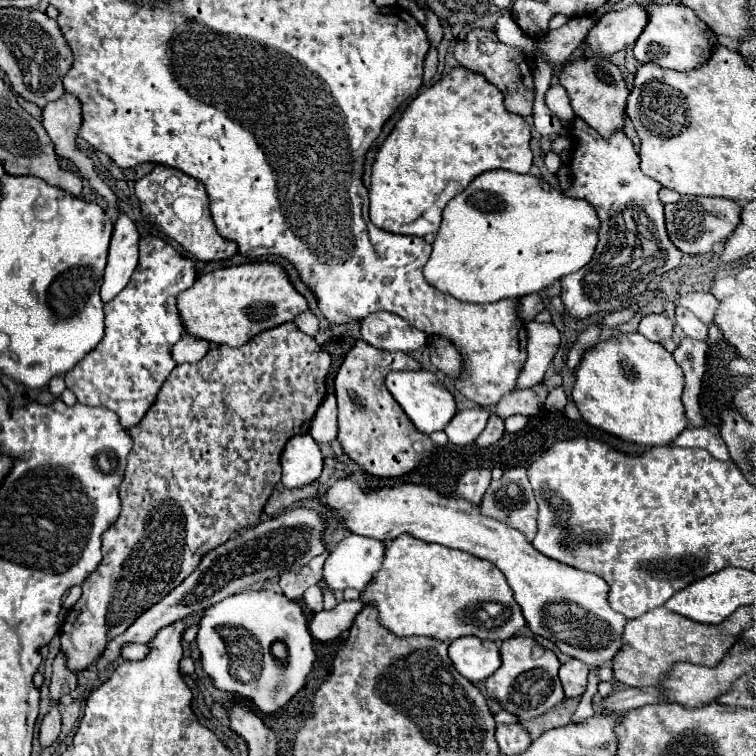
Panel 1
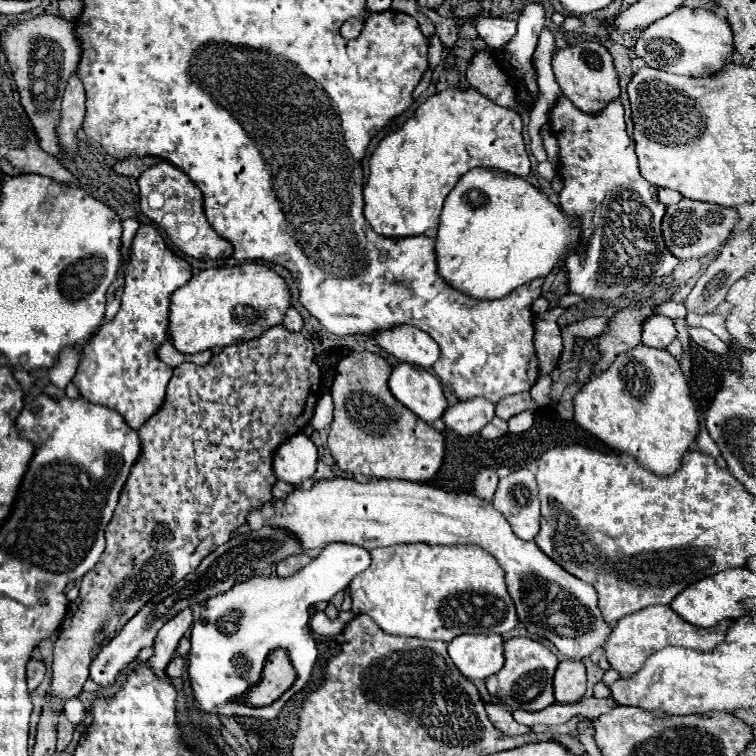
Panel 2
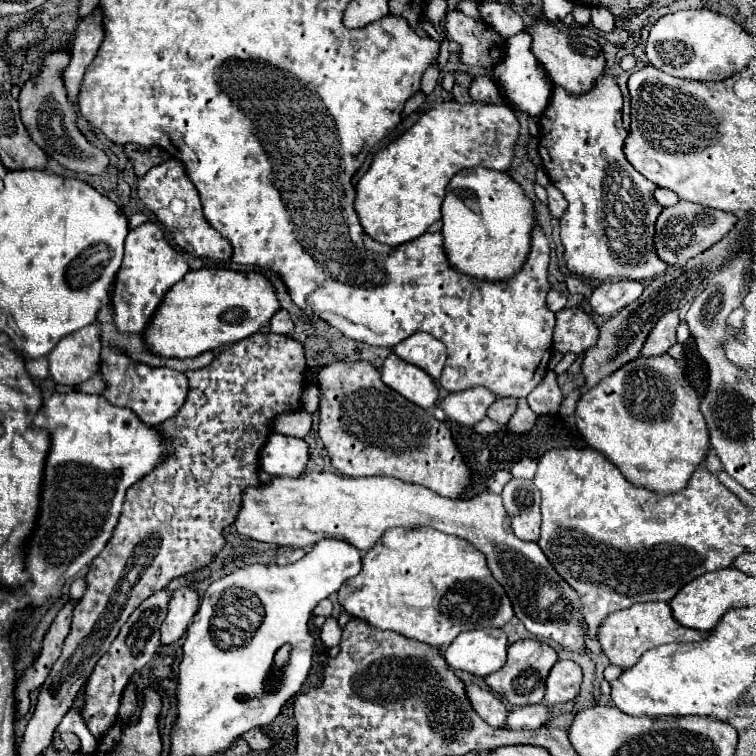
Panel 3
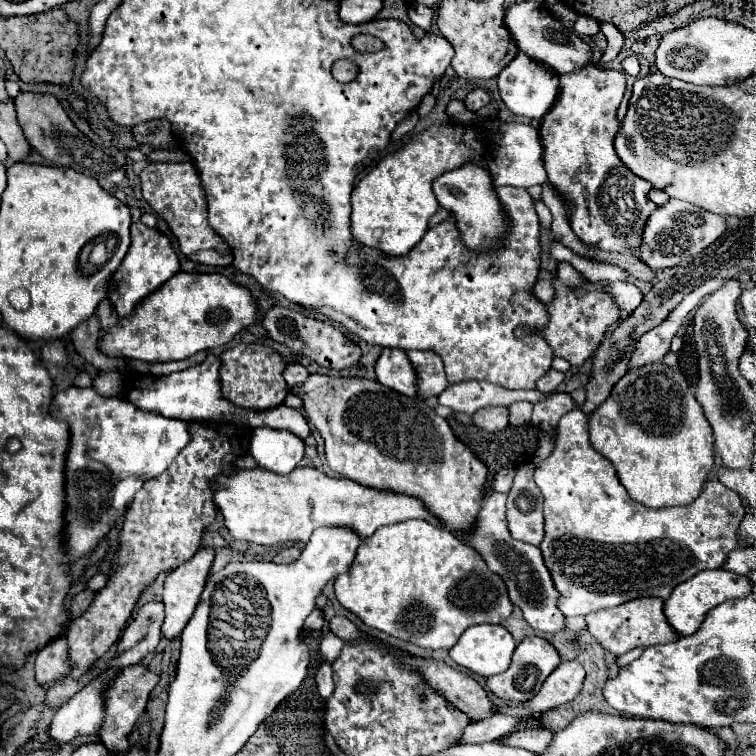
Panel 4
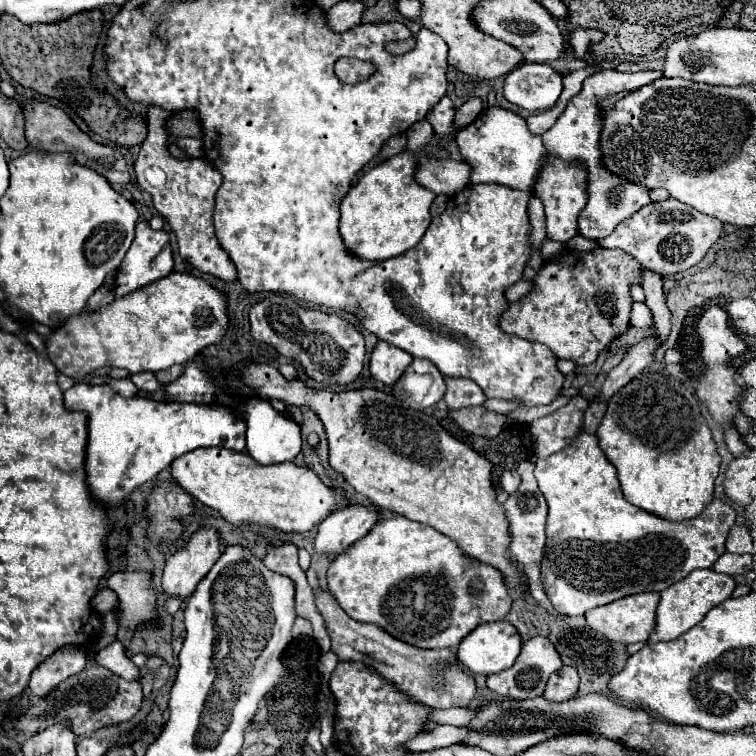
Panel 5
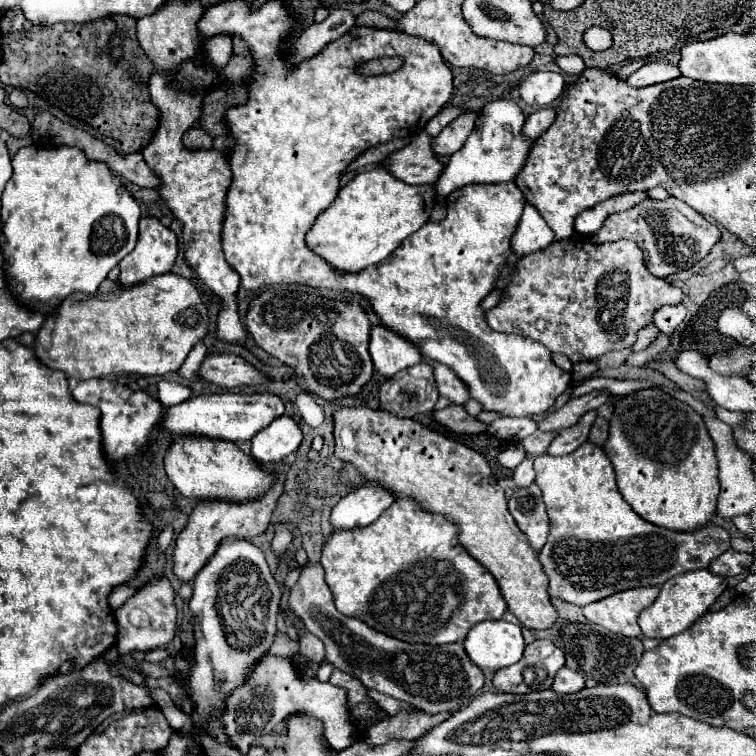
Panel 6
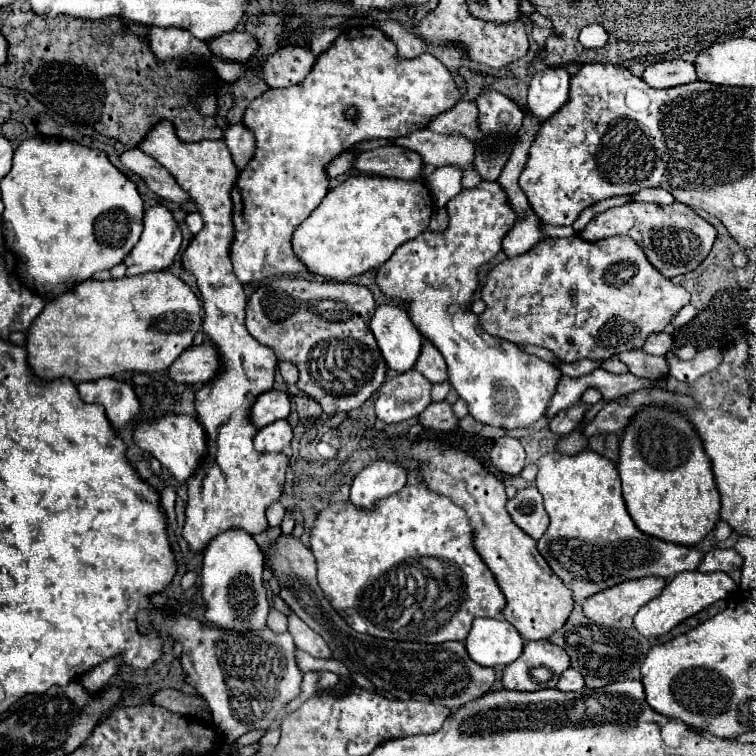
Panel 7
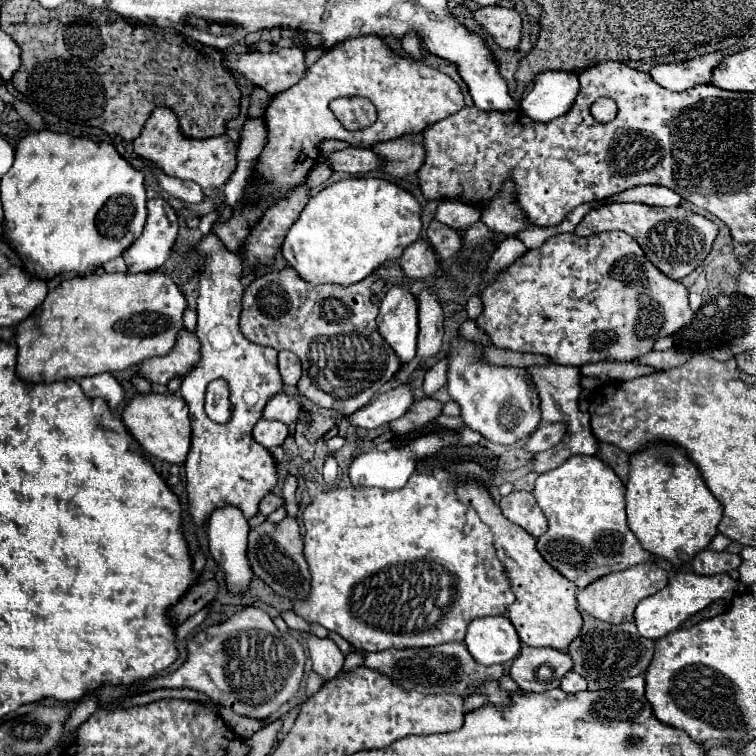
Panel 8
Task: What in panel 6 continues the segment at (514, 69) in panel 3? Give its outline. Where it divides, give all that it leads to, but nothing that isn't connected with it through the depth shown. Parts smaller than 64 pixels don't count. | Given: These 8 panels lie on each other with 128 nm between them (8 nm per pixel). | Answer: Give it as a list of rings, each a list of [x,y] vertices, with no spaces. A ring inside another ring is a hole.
[[[532,72],[520,84],[520,98],[530,106],[546,106],[562,94],[564,78],[558,72]]]

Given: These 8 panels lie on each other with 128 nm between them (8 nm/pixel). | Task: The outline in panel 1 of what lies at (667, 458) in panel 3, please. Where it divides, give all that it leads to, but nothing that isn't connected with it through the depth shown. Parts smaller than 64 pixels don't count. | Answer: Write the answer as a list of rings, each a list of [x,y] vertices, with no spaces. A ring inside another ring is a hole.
[[[630,332],[600,340],[582,354],[582,360],[576,368],[572,400],[578,406],[584,422],[594,428],[606,430],[622,440],[630,440],[644,446],[666,446],[686,428],[684,406],[680,400],[682,388],[684,374],[672,354],[656,342],[648,342],[640,332]]]

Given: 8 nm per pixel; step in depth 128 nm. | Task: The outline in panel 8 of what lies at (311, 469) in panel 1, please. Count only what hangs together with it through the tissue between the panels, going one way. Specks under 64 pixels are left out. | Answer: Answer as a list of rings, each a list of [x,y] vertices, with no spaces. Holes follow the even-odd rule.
[[[260,420],[256,426],[254,426],[254,432],[252,432],[254,440],[258,444],[262,444],[264,448],[276,448],[276,446],[282,446],[286,436],[288,436],[288,426],[284,422],[270,422],[270,420]]]

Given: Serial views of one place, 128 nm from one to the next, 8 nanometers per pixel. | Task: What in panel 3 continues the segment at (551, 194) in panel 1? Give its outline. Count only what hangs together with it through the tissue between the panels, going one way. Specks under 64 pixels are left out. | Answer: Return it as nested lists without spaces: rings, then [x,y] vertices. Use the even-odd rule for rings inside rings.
[[[470,168],[458,172],[442,204],[444,252],[452,268],[484,282],[506,282],[528,260],[532,232],[538,226],[534,202],[522,186],[504,172]]]

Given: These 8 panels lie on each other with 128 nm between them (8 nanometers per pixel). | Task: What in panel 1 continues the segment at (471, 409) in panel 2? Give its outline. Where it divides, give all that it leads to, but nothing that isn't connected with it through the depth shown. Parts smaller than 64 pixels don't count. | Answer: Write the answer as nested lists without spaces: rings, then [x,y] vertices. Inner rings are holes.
[[[460,410],[450,420],[450,424],[444,428],[444,432],[446,432],[448,440],[456,446],[472,444],[484,430],[488,416],[490,414],[486,410]]]

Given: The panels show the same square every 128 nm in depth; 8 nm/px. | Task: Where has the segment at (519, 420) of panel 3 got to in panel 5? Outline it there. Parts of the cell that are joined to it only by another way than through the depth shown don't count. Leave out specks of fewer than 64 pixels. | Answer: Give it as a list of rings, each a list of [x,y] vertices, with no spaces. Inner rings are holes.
[[[486,400],[484,402],[484,408],[488,408],[488,410],[496,410],[496,412],[500,412],[500,414],[508,414],[508,412],[512,412],[512,410],[516,410],[516,408],[520,408],[522,404],[518,402],[518,400]]]

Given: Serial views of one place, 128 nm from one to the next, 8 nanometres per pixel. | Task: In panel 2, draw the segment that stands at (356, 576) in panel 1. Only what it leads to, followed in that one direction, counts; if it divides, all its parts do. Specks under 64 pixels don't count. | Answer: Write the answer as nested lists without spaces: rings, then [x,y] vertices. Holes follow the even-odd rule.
[[[334,542],[328,544],[320,552],[320,556],[316,556],[304,570],[296,572],[290,578],[254,576],[244,584],[236,584],[226,594],[208,600],[208,604],[202,606],[200,620],[192,626],[192,646],[188,654],[188,674],[198,706],[210,714],[252,716],[264,720],[276,718],[282,706],[306,686],[318,658],[316,642],[308,628],[308,608],[318,600],[330,600],[336,592],[348,588],[354,576],[364,572],[370,562],[372,558],[366,548],[360,548],[358,544]],[[274,648],[288,650],[298,674],[296,682],[278,698],[278,704],[254,708],[238,702],[236,698],[240,698],[260,682],[266,656]]]

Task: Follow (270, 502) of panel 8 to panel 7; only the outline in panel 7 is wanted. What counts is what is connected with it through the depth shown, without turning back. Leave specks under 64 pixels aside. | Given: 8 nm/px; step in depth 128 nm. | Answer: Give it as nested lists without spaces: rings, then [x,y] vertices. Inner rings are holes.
[[[272,504],[272,508],[266,510],[266,518],[270,526],[280,526],[284,516],[286,516],[286,508],[282,504]]]

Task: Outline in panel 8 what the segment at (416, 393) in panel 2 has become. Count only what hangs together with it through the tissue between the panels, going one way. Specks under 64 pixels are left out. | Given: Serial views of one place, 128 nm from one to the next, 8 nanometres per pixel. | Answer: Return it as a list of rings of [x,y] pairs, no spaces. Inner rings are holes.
[[[390,288],[378,314],[378,332],[402,360],[408,364],[416,356],[418,310],[416,300],[406,288]]]

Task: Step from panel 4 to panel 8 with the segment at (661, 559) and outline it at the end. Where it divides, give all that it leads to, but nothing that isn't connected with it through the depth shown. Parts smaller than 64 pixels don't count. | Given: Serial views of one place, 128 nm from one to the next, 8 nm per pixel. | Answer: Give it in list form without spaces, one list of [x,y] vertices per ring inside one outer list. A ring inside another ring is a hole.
[[[572,456],[562,466],[536,478],[534,496],[548,518],[548,530],[538,538],[538,552],[562,576],[584,590],[606,574],[644,562],[658,562],[638,544],[624,512],[624,482],[596,456]]]

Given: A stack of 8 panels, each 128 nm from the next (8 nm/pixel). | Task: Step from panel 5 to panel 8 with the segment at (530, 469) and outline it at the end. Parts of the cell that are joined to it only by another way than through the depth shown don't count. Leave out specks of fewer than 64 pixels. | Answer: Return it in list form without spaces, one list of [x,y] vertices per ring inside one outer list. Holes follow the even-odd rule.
[[[514,490],[512,494],[508,494],[500,500],[500,510],[510,522],[518,524],[520,528],[524,528],[534,538],[542,536],[544,530],[548,528],[546,516],[540,510],[532,492]]]

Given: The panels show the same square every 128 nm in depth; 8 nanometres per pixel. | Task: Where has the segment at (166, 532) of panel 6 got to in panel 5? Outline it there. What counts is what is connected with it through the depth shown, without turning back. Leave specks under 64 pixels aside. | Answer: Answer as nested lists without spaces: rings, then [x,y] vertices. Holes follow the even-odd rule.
[[[116,572],[106,582],[118,594],[119,626],[138,628],[146,620],[154,618],[154,590],[148,572]]]

